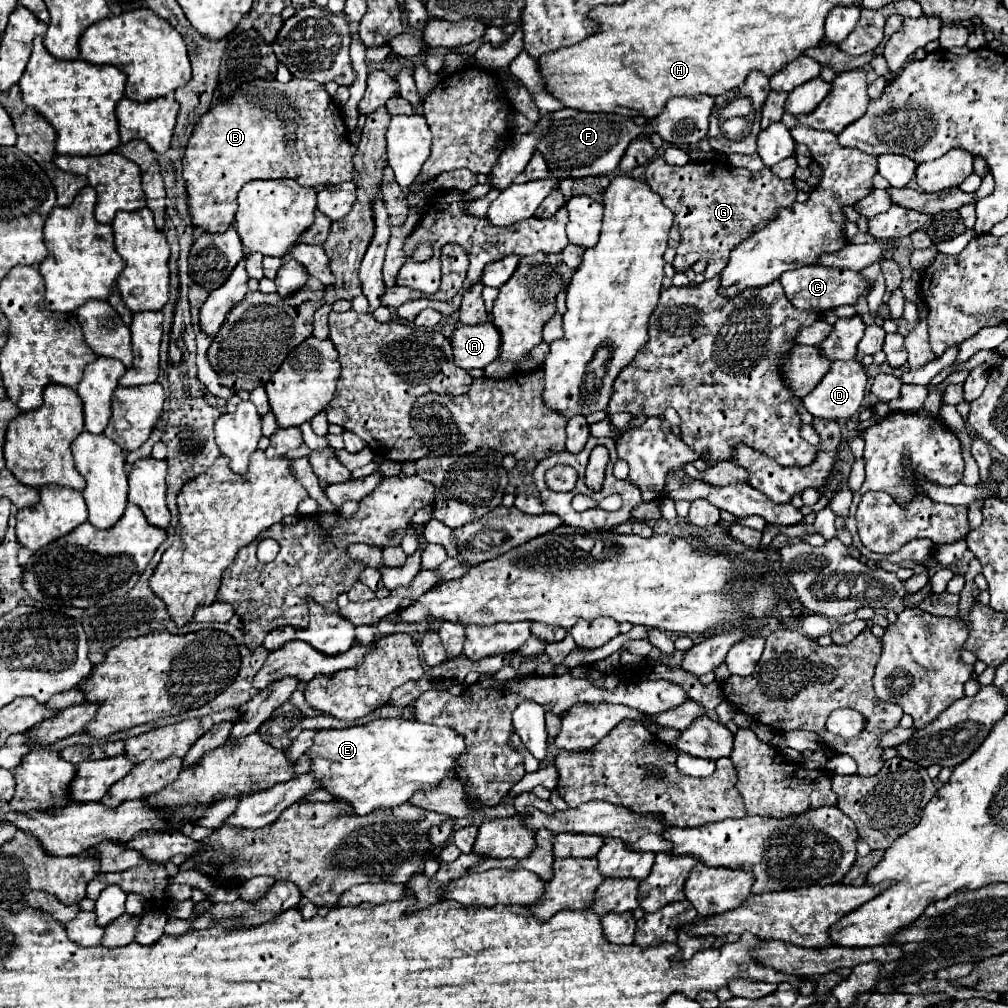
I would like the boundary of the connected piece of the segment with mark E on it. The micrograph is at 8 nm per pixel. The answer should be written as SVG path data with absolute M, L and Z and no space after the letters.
M385 718L357 724L343 730L321 730L313 738L311 750L307 756L313 760L311 772L323 782L323 788L329 790L337 800L349 802L353 812L365 816L377 808L397 808L411 800L415 792L429 792L443 778L455 776L455 762L467 752L465 738L455 734L453 728L423 724L415 718Z

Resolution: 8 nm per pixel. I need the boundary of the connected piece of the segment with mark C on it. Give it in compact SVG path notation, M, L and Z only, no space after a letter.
M801 266L795 270L785 272L779 278L783 290L791 304L799 310L831 310L841 304L855 304L861 294L867 294L867 282L859 276L859 272L849 272L843 268L829 268L829 266Z

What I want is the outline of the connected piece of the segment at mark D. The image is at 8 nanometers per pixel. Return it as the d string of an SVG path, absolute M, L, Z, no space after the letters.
M837 360L833 362L831 370L823 376L823 380L815 386L815 390L803 398L803 404L807 412L813 414L815 418L847 420L859 412L859 406L865 394L865 386L867 386L867 376L865 376L863 366L857 360L847 360L847 362Z

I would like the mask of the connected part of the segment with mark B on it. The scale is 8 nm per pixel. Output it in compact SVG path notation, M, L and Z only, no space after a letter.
M293 76L287 84L265 78L239 84L231 96L219 100L201 116L189 138L183 156L183 178L189 192L189 210L193 224L205 232L225 232L237 212L237 192L249 180L257 178L293 178L301 186L317 188L327 182L341 184L351 180L355 146L347 142L347 126L341 126L341 114L323 84Z

